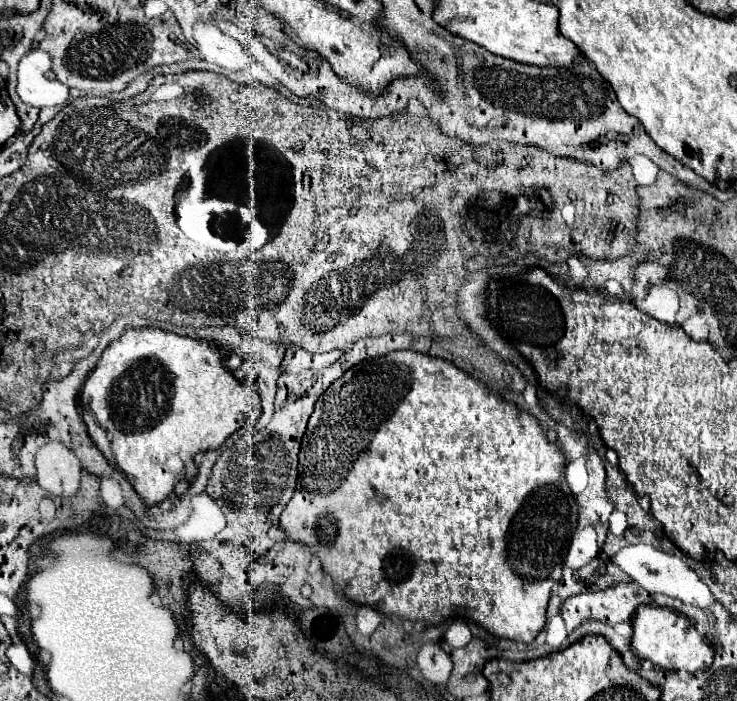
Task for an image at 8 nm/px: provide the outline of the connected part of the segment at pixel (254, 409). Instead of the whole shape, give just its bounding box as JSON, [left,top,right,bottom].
[81,328,261,506]

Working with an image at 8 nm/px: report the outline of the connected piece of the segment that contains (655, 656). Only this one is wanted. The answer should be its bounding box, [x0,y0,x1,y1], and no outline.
[631,606,713,672]

